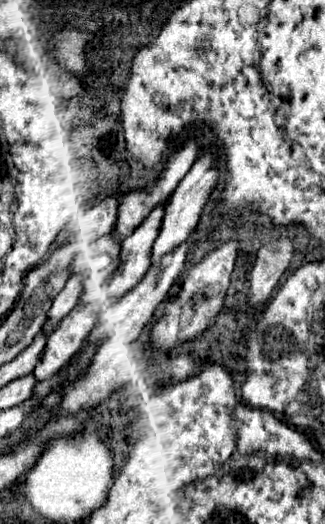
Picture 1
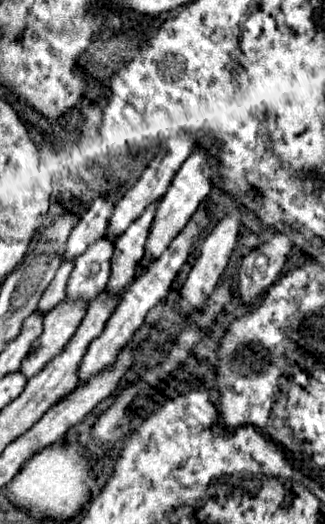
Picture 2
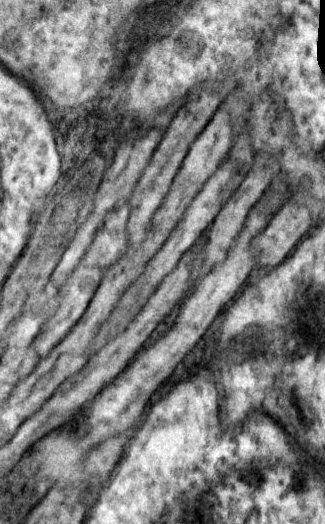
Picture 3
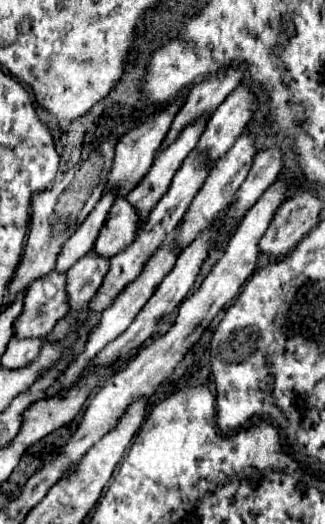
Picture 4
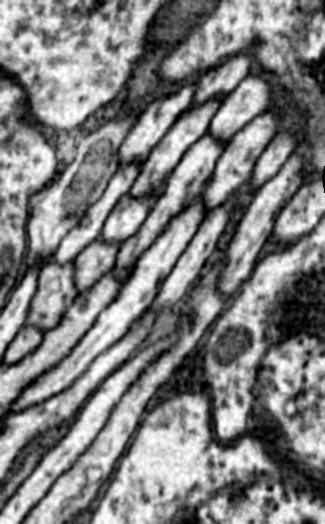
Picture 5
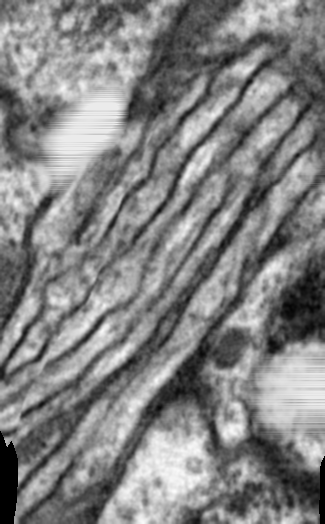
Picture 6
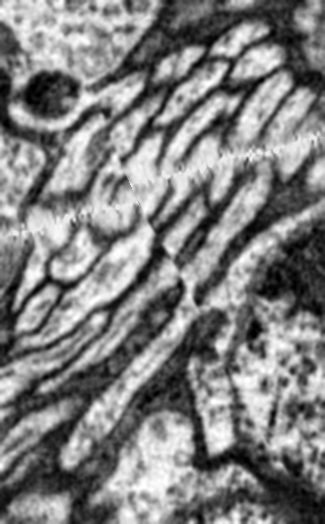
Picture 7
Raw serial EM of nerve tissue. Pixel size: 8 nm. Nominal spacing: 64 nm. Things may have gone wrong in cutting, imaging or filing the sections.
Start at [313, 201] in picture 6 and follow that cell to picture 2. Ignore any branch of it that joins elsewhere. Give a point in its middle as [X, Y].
[260, 270]

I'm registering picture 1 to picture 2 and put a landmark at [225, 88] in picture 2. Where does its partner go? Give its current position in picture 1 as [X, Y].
[254, 66]

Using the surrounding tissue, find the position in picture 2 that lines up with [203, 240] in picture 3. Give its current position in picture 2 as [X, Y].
[195, 259]

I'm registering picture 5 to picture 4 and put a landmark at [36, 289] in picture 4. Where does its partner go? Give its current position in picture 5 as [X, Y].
[36, 289]

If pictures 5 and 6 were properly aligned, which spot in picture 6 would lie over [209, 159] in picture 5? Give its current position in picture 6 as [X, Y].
[215, 161]

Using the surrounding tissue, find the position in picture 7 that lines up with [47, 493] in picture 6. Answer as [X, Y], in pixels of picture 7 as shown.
[33, 481]

